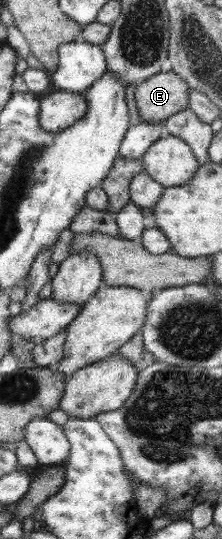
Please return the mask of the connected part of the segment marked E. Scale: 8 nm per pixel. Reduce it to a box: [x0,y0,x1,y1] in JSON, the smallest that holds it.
[133,70,189,124]

